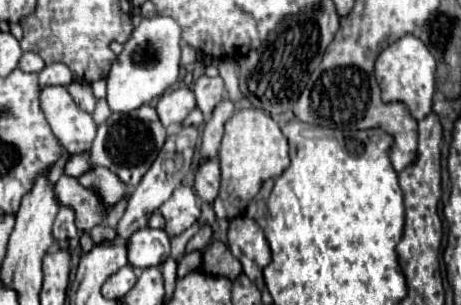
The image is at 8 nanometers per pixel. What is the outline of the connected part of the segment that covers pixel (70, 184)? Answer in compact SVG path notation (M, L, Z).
M61 176L61 180L55 184L55 196L59 196L59 206L71 204L75 212L75 224L79 232L89 232L93 226L101 224L107 216L107 210L103 208L99 196L87 188L83 188L77 178Z

